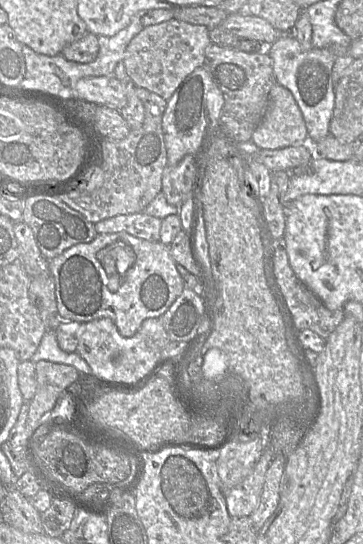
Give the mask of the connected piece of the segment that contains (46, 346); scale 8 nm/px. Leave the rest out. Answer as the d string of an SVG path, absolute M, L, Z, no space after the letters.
M48 329L43 335L40 345L30 361L36 363L46 360L75 367L80 374L92 374L90 366L76 352L64 352L58 345L55 329Z

